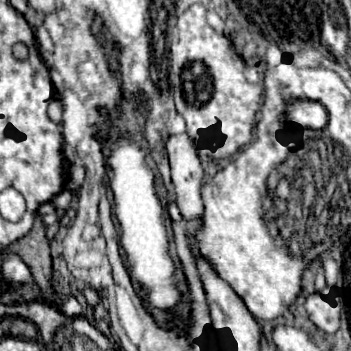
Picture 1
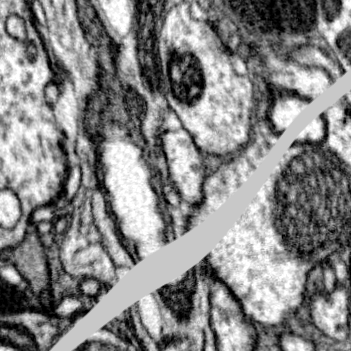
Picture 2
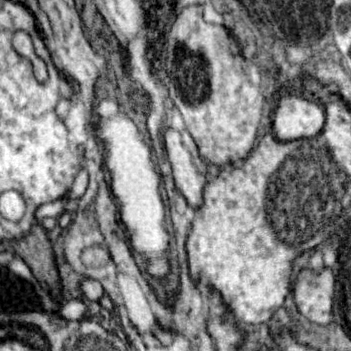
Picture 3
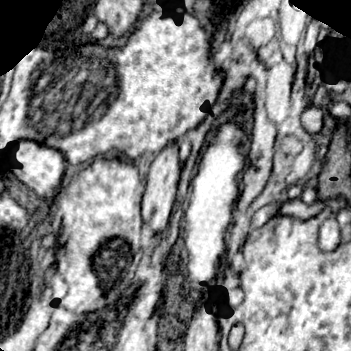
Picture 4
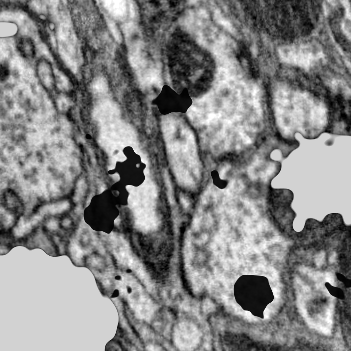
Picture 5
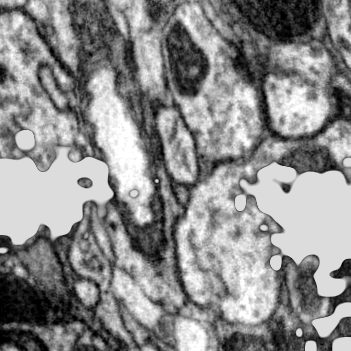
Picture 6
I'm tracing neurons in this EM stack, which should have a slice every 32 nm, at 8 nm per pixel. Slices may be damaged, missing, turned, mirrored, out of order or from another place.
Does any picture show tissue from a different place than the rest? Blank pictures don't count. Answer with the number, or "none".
none

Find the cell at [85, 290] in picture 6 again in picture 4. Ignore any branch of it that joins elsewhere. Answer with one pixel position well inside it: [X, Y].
[312, 116]

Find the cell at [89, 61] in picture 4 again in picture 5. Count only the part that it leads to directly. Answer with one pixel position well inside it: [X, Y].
[232, 251]

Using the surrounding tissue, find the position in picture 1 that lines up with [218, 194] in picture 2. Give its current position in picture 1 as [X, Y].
[214, 200]

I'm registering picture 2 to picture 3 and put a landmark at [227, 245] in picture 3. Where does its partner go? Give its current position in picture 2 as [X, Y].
[237, 251]

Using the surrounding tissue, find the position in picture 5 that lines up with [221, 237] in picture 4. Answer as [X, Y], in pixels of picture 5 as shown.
[105, 151]

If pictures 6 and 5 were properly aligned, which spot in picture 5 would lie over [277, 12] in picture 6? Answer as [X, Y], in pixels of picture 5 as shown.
[279, 10]

